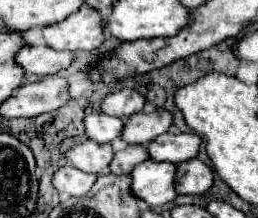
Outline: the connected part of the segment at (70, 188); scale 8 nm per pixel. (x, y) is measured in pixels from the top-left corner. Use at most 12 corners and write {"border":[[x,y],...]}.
{"border":[[72,166],[54,172],[54,188],[60,194],[84,196],[96,174]]}

